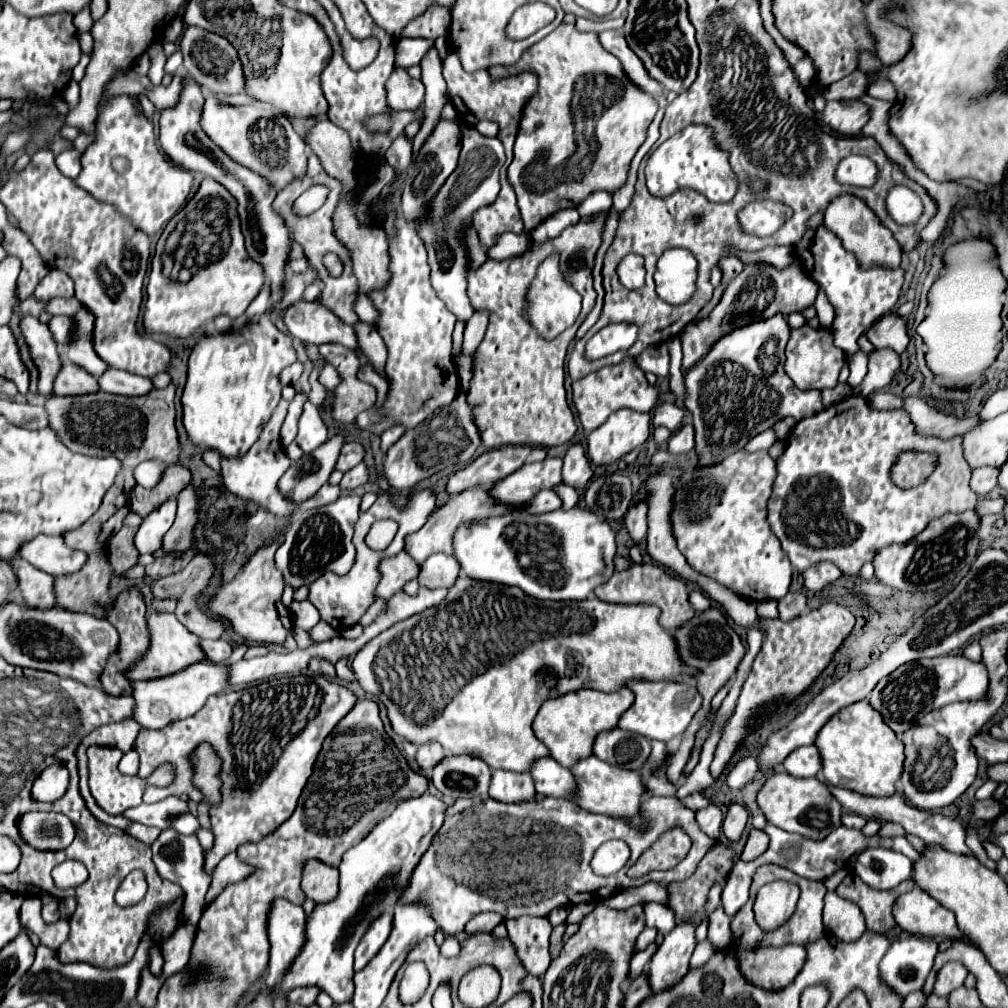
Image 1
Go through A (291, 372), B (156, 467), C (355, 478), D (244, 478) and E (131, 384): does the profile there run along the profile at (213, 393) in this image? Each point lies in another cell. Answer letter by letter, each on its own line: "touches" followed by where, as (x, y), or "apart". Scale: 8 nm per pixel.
A: touches (282, 370)
B: apart
C: apart
D: touches (257, 437)
E: apart

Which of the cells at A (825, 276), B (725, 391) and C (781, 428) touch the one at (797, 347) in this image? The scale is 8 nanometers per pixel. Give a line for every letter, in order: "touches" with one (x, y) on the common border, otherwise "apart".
A: touches (836, 344)
B: touches (787, 373)
C: apart

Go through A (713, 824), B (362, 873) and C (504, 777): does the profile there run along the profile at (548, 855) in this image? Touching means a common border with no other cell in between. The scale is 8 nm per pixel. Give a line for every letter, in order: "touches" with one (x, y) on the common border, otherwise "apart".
A: touches (701, 829)
B: touches (419, 859)
C: touches (509, 802)

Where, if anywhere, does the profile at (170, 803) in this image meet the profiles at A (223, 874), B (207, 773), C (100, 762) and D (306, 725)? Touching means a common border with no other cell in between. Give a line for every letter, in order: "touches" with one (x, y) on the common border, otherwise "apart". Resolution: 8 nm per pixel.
A: apart
B: apart
C: touches (132, 807)
D: touches (160, 800)

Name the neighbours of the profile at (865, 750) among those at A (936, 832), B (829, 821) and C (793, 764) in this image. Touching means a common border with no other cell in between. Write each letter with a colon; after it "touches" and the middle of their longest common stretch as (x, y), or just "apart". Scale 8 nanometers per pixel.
A: touches (862, 794)
B: touches (824, 780)
C: touches (821, 757)

